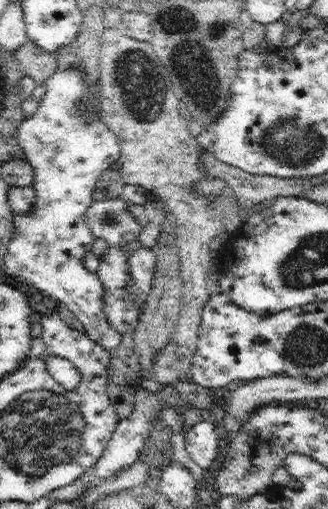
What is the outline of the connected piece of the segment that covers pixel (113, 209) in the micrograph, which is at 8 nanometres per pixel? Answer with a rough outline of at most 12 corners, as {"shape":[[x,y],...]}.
{"shape":[[121,197],[93,202],[85,224],[94,238],[127,246],[141,225]]}

